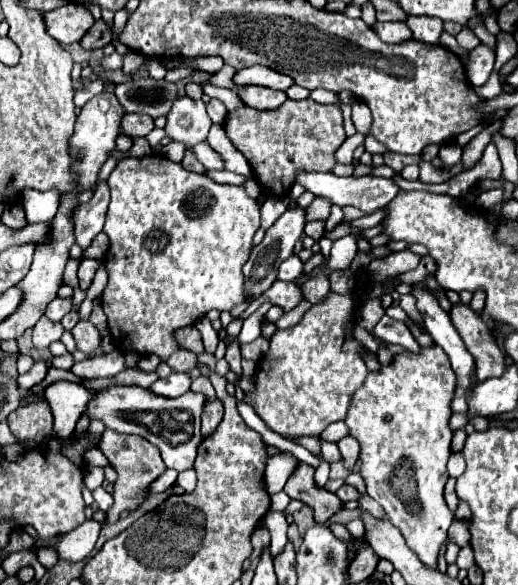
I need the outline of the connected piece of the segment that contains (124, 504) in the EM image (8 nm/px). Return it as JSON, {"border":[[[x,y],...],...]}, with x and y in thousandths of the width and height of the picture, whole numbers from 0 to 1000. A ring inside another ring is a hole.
{"border":[[[205,735],[197,742],[193,769],[208,783],[208,793],[228,810],[228,821],[220,827],[220,865],[216,865],[216,872],[205,875],[205,889],[199,894],[218,896],[236,875],[259,875],[274,865],[274,858],[290,848],[290,827],[317,810],[320,793],[309,779],[309,769],[301,769],[301,762],[293,762],[282,749],[228,742],[220,735]]]}

